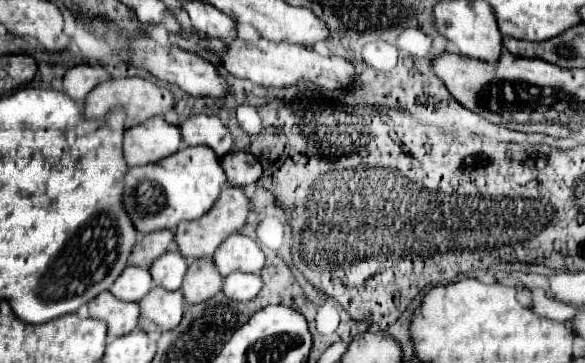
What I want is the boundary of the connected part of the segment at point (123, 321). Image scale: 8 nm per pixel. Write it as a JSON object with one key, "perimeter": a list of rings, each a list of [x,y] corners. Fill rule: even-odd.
{"perimeter":[[[104,292],[88,302],[88,316],[104,320],[108,324],[108,336],[124,336],[136,330],[140,310],[134,302],[122,302],[110,292]]]}

